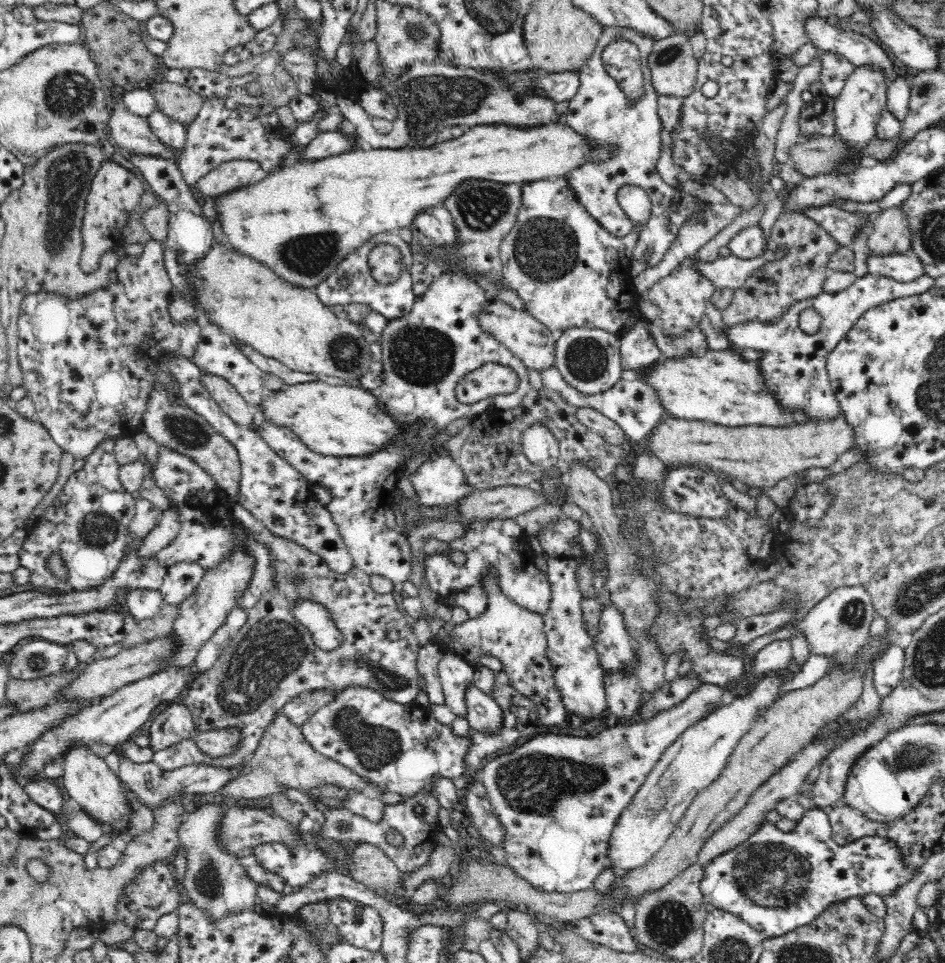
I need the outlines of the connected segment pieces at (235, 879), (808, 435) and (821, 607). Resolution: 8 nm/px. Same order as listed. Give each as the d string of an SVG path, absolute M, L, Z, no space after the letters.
M206 804L192 812L188 820L180 824L176 830L181 842L180 847L188 853L188 872L183 882L184 899L202 909L212 923L250 909L258 902L256 892L258 884L248 877L236 855L227 854L218 845L216 832L226 809L220 804Z
M841 412L834 418L812 419L792 427L729 427L669 417L636 447L638 452L652 453L667 468L694 466L714 469L741 480L757 491L753 498L758 513L769 521L778 508L766 492L779 480L809 468L829 468L842 454L856 446L855 428Z
M863 585L855 587L840 587L826 595L807 615L792 623L792 628L786 626L772 633L756 638L747 646L747 654L755 655L767 644L777 640L791 641L797 632L805 636L810 654L828 657L832 664L828 673L847 673L855 669L855 660L859 650L870 640L870 625L876 618L872 599Z

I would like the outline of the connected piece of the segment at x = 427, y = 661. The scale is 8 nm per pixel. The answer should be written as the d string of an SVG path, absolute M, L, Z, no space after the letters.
M428 643L420 647L416 657L416 671L425 682L425 691L432 704L444 704L444 693L440 682L437 664L442 657L442 648Z

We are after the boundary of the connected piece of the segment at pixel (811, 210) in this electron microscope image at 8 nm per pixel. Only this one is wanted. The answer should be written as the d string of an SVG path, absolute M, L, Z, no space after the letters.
M832 204L808 206L808 208L800 208L797 212L806 215L812 221L816 221L831 239L840 242L841 247L850 248L851 242L858 232L858 226L862 222L858 213L846 212Z

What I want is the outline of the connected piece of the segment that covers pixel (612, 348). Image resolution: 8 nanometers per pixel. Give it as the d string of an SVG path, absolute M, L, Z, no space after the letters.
M570 329L557 335L555 366L562 379L582 395L603 393L613 388L622 374L620 341L602 329Z

